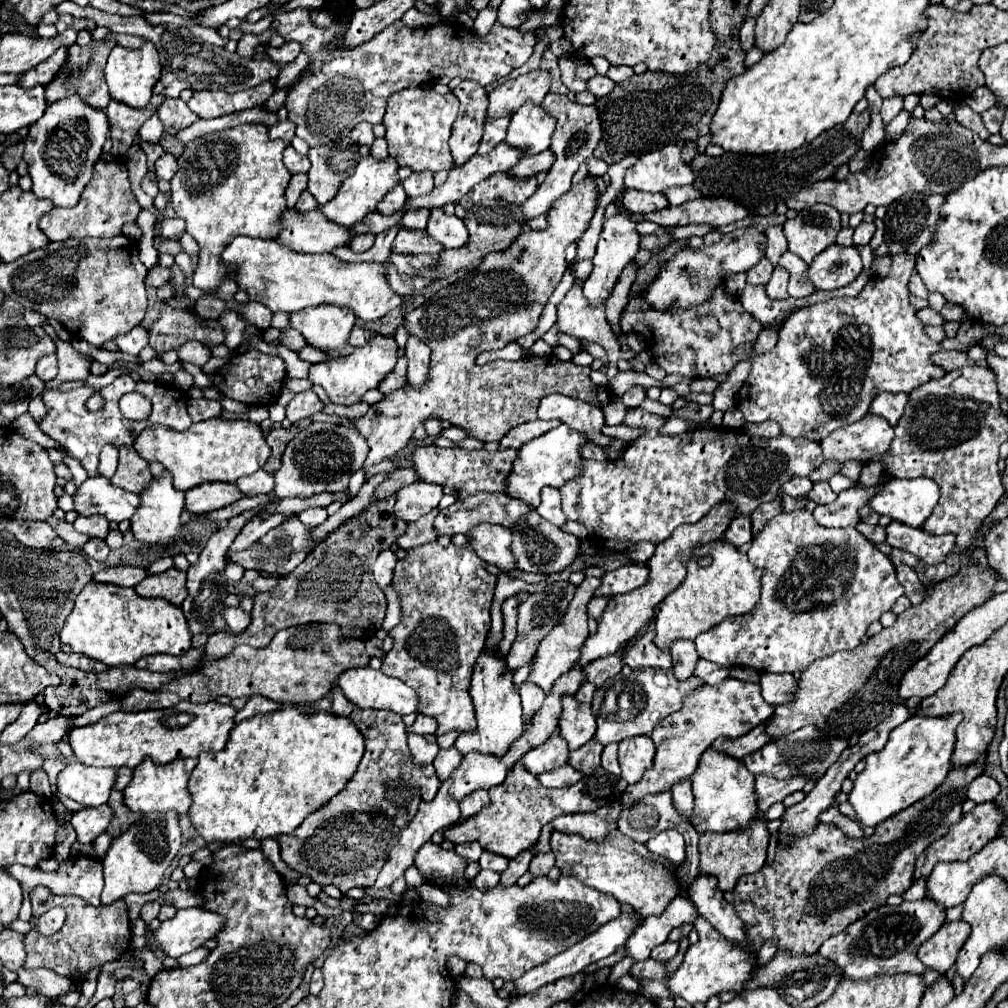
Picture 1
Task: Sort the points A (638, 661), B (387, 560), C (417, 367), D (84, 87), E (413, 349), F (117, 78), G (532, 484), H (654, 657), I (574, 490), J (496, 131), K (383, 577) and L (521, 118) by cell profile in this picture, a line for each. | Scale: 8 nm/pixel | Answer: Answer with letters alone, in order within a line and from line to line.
A H
B K
C E
D
F
G
I
J
L

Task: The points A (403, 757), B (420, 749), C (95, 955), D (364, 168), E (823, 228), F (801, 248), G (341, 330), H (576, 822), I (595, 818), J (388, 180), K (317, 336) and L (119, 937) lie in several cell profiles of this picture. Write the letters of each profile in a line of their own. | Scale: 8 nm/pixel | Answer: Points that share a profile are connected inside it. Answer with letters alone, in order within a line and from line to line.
A
B
C L
D J
E F
G K
H I

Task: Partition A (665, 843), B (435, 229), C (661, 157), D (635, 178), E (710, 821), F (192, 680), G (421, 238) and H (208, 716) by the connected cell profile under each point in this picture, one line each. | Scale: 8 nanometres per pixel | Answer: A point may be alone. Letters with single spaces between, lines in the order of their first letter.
A
B
C D
E
F
G
H

